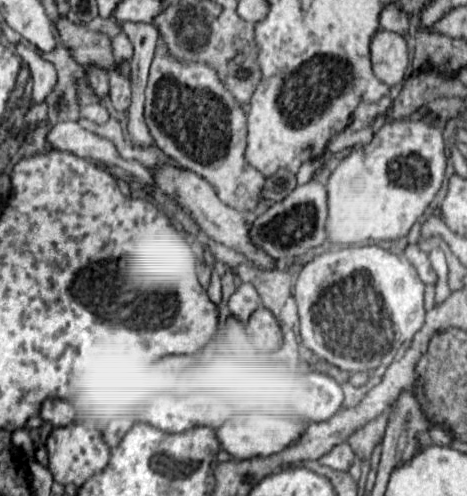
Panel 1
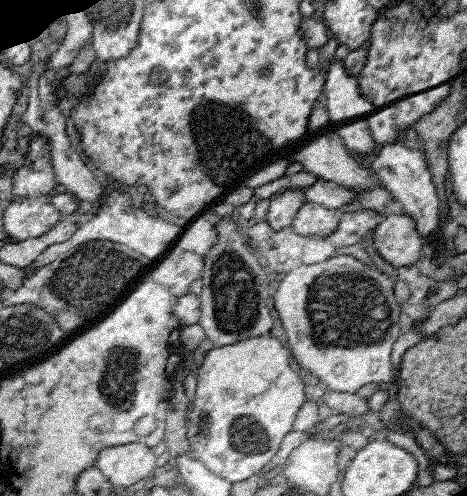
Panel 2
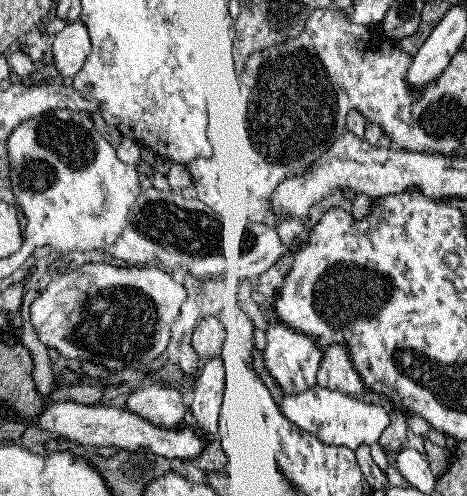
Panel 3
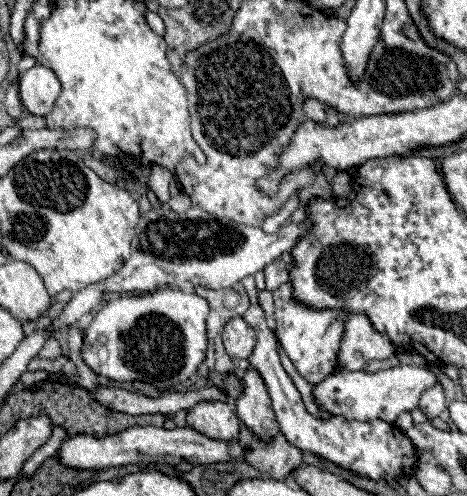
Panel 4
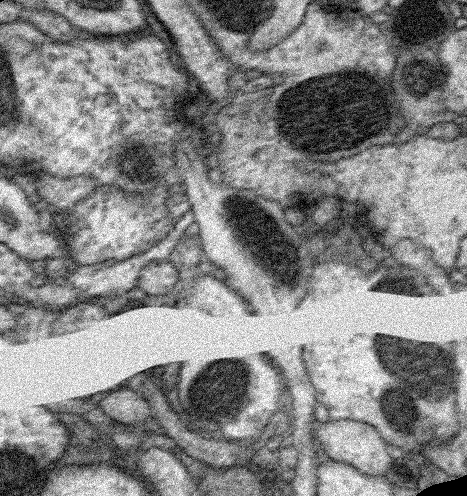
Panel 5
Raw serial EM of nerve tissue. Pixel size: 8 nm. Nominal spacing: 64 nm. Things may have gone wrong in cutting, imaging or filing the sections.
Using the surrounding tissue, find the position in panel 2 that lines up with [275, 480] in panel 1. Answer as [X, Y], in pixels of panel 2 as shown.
[455, 172]

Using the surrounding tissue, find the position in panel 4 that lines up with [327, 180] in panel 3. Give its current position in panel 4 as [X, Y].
[294, 163]

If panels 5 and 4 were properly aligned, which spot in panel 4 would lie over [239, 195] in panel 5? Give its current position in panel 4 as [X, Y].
[233, 228]

